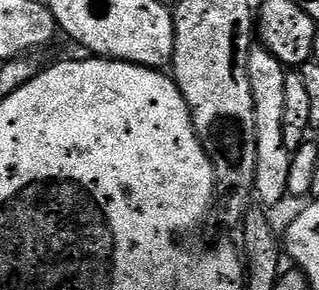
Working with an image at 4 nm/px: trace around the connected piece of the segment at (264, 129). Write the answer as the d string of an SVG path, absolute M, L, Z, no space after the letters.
M254 49L248 54L248 72L258 121L258 169L254 195L257 200L261 199L259 202L265 208L276 207L288 195L292 164L292 152L286 149L286 137L282 135L282 117L286 114L286 68L270 52Z

